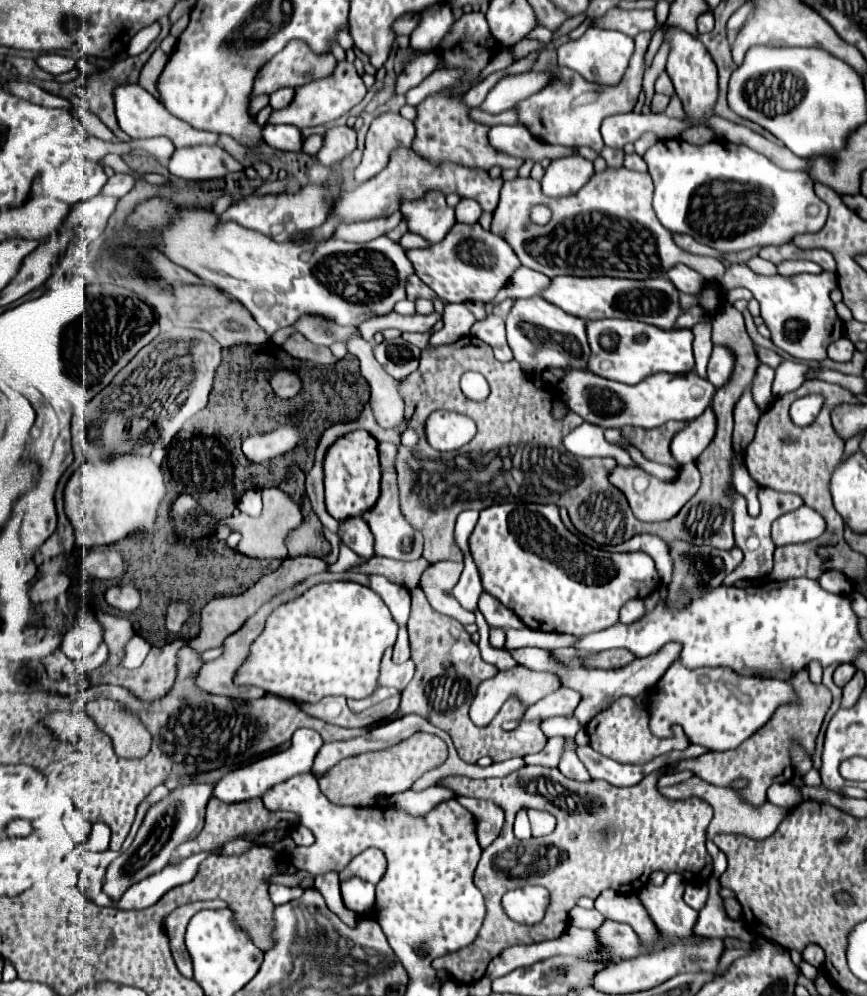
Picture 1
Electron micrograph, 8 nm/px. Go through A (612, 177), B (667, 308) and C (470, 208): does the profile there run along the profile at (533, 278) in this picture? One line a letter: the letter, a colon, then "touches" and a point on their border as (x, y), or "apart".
A: touches (537, 271)
B: touches (546, 287)
C: apart

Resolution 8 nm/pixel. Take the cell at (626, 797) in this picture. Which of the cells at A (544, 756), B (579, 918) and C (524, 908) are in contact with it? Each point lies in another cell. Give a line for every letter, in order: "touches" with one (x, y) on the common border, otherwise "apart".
A: touches (541, 765)
B: touches (568, 914)
C: touches (520, 887)

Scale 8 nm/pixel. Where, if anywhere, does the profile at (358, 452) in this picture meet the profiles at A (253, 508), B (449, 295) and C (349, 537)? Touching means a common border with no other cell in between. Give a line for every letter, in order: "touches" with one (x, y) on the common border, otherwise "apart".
A: apart
B: apart
C: touches (350, 516)

